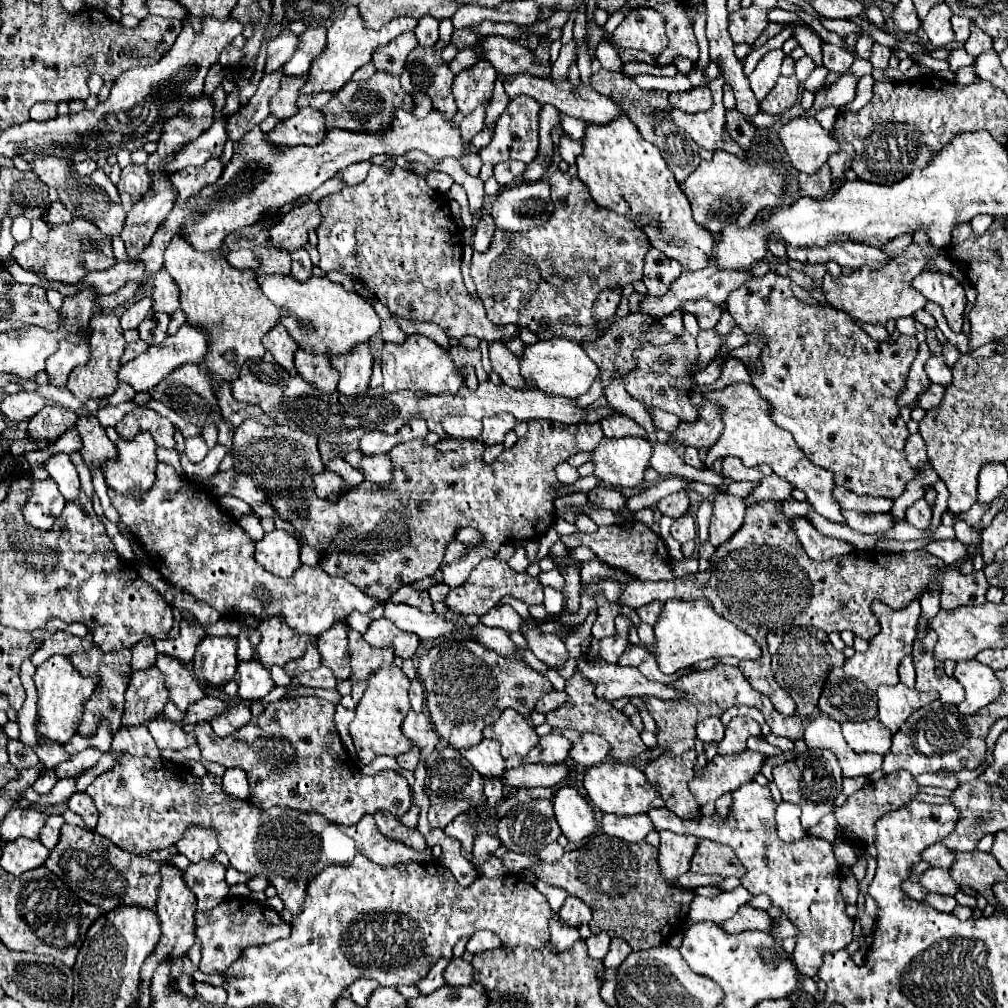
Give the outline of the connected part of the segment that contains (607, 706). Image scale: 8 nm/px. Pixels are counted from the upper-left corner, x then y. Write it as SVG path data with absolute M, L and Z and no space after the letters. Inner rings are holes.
M574 673L566 681L566 693L568 693L568 703L546 715L548 725L552 725L556 729L576 729L580 733L590 731L590 733L604 737L608 743L612 743L610 759L620 761L620 763L632 763L640 753L646 751L646 745L642 743L640 733L630 725L628 717L622 711L616 711L612 707L612 703L596 699L594 697L594 685L584 681L584 677L580 673Z

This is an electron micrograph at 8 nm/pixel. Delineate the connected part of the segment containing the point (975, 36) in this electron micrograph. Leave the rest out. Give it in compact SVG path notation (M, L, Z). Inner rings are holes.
M972 23L972 33L970 33L970 39L964 43L964 49L968 55L972 55L976 59L980 53L994 49L994 41L992 41L992 37L988 37L980 29L976 29L976 25Z

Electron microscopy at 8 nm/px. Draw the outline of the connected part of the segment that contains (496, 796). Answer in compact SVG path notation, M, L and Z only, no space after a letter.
M484 777L484 795L488 797L490 807L494 807L502 799L504 785L500 783L498 777Z

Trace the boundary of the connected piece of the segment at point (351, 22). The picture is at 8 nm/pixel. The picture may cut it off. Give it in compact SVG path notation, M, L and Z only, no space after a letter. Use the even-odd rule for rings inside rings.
M350 5L342 17L342 21L332 23L332 27L328 29L328 45L324 49L324 53L312 63L310 69L310 81L302 87L302 93L320 93L320 91L338 91L344 83L350 81L352 73L356 69L360 69L362 65L366 65L372 59L372 53L384 45L388 45L394 37L406 33L406 31L414 31L416 27L416 19L412 17L400 17L390 21L388 25L384 25L382 29L374 31L374 29L366 29L364 19L360 17L358 9L354 5Z

